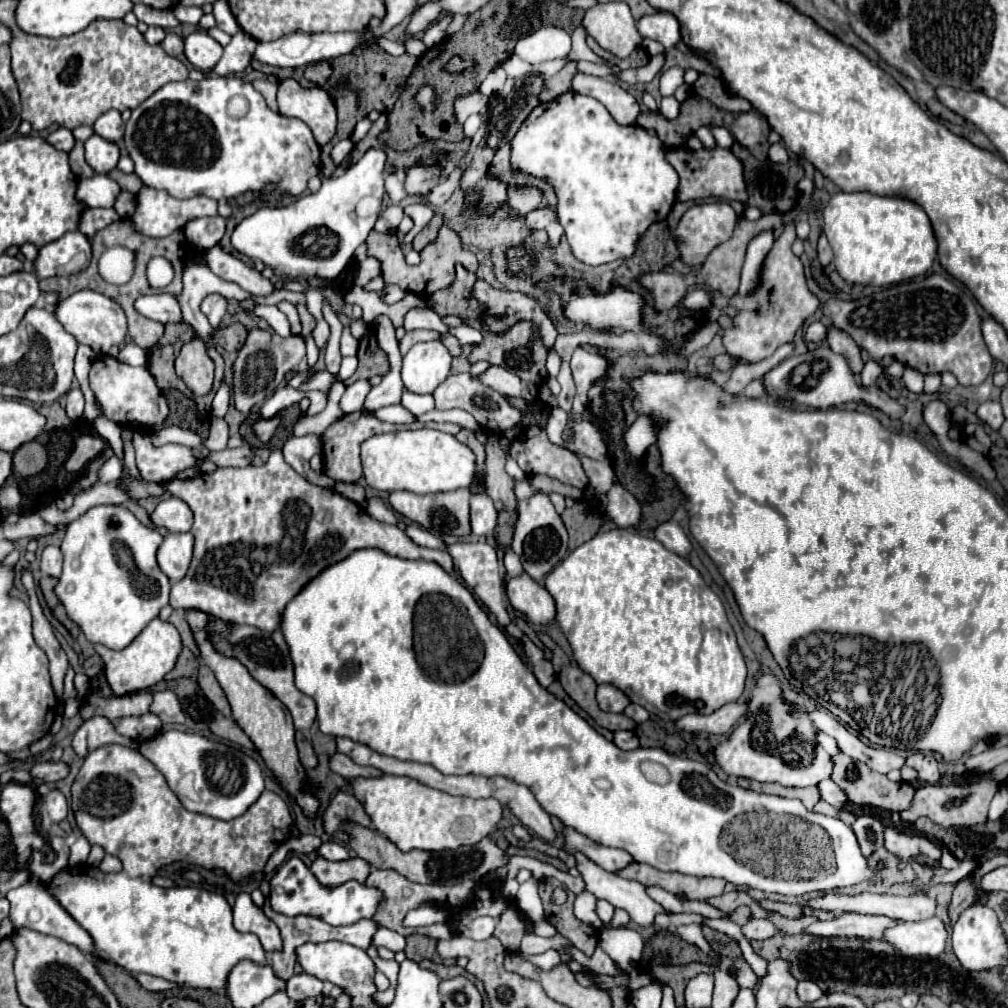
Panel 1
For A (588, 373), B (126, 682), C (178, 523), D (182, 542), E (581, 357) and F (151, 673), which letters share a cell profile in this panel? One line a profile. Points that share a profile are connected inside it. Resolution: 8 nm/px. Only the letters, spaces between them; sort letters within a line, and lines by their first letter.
A E
B F
C
D

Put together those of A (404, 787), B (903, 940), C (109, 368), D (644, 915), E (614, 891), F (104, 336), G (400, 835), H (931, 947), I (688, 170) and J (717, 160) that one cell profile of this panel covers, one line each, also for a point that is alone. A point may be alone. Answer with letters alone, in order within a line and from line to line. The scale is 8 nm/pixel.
A G
B H
C
D E
F
I J

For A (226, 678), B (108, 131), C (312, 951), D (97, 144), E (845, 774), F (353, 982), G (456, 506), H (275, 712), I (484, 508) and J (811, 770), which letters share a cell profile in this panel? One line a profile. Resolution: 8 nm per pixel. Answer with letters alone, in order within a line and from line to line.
A H
B
C F
D
E
G
I
J

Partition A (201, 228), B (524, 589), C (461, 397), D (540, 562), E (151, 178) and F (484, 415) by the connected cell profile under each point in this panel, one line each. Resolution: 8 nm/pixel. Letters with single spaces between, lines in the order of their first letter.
A
B
C F
D
E

